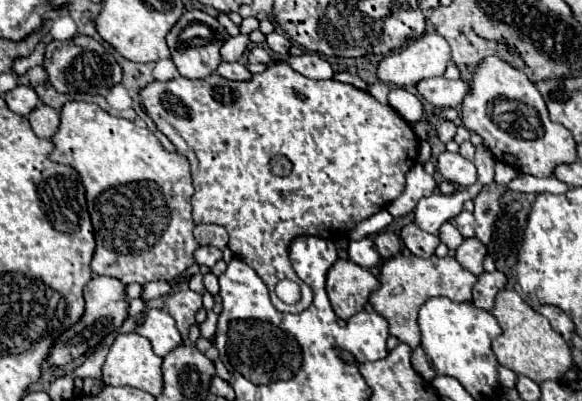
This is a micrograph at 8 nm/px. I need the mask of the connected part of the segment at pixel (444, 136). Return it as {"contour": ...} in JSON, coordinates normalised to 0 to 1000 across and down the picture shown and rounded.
{"contour":[[[761,299],[761,304],[754,309],[754,319],[751,319],[751,339],[754,339],[758,354],[768,359],[768,354],[778,349],[778,339],[782,339],[782,309],[771,304],[771,299]]]}

